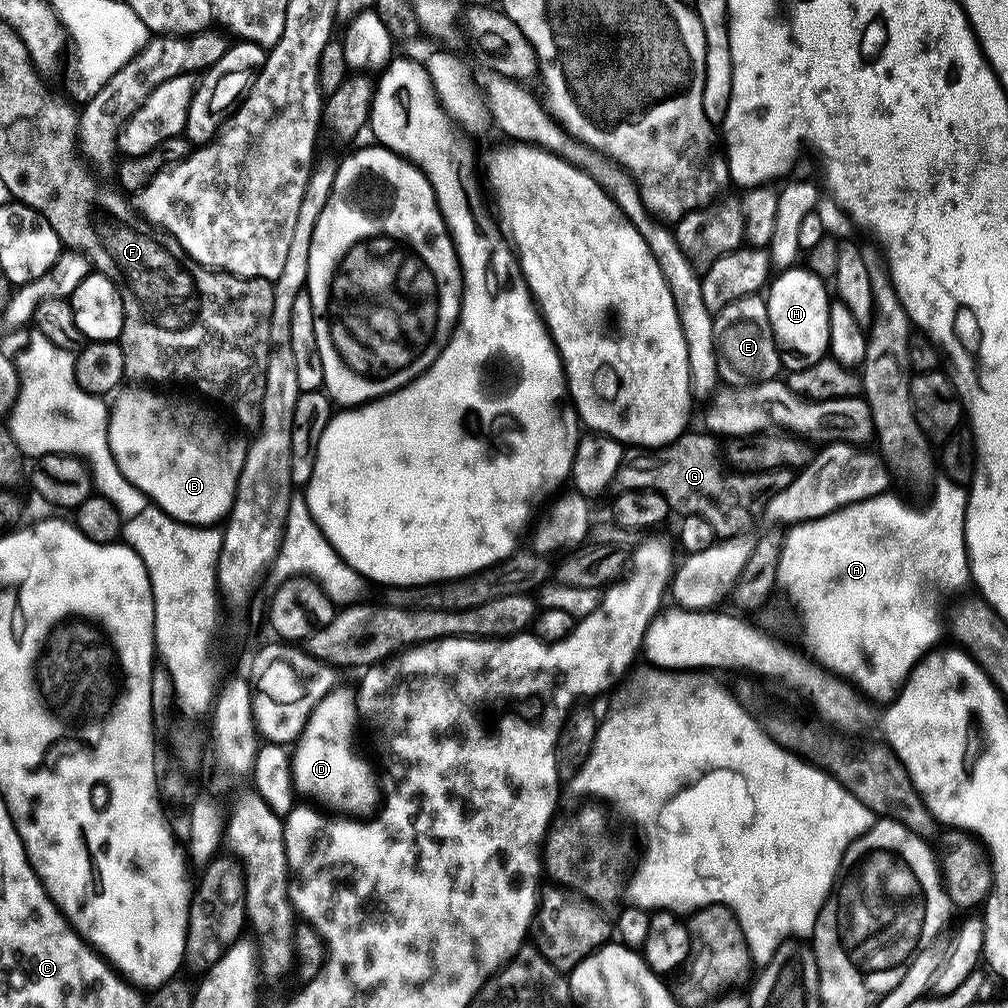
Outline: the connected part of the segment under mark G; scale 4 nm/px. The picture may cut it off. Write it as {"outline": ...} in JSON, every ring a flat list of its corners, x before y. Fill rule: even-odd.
{"outline":[[685,434,661,448,633,447,625,451,615,487,626,492,650,490,662,494,673,513,706,518,718,538,747,533,752,519,763,513,772,495,792,481,793,473,782,468,771,468,768,472,724,472,717,441,711,435,703,435]]}

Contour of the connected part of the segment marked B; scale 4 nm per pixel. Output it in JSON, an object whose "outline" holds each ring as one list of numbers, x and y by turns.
{"outline":[[148,386,132,387,136,388,125,387,115,397,117,400,111,401,108,414,108,441,114,454,114,462,118,462,118,470,122,470,128,481,143,496,147,496,155,507,179,524,219,525,227,517,235,500,239,475,242,474,242,466,246,462,245,441,227,436,206,409,199,408,188,400,163,396,160,393,163,391,153,390]]}

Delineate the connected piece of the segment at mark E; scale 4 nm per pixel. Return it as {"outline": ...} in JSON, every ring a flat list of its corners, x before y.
{"outline":[[763,295,743,296,722,311,715,313,713,322,713,349,716,351,717,374,721,381,728,383,729,389,746,388,777,379,781,375,780,352,776,348,776,339,768,317,768,301]]}

